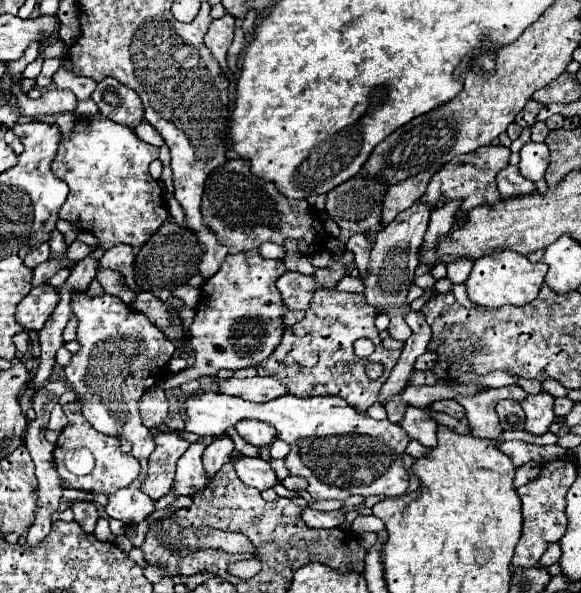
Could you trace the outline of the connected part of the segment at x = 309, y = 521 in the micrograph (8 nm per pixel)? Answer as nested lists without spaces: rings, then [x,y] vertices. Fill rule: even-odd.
[[[309,506],[303,510],[303,522],[309,528],[337,528],[345,522],[345,510],[335,510],[335,512],[319,512],[311,510]]]

